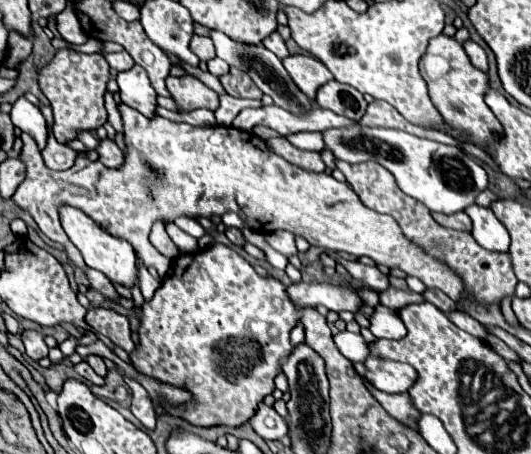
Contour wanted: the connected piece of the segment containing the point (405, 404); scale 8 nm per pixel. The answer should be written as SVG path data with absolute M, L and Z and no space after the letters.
M369 386L369 390L373 392L373 396L379 400L379 404L393 416L397 418L401 424L413 428L413 430L419 430L419 418L421 418L421 412L413 406L411 402L411 396L407 392L403 394L385 394L373 386Z

